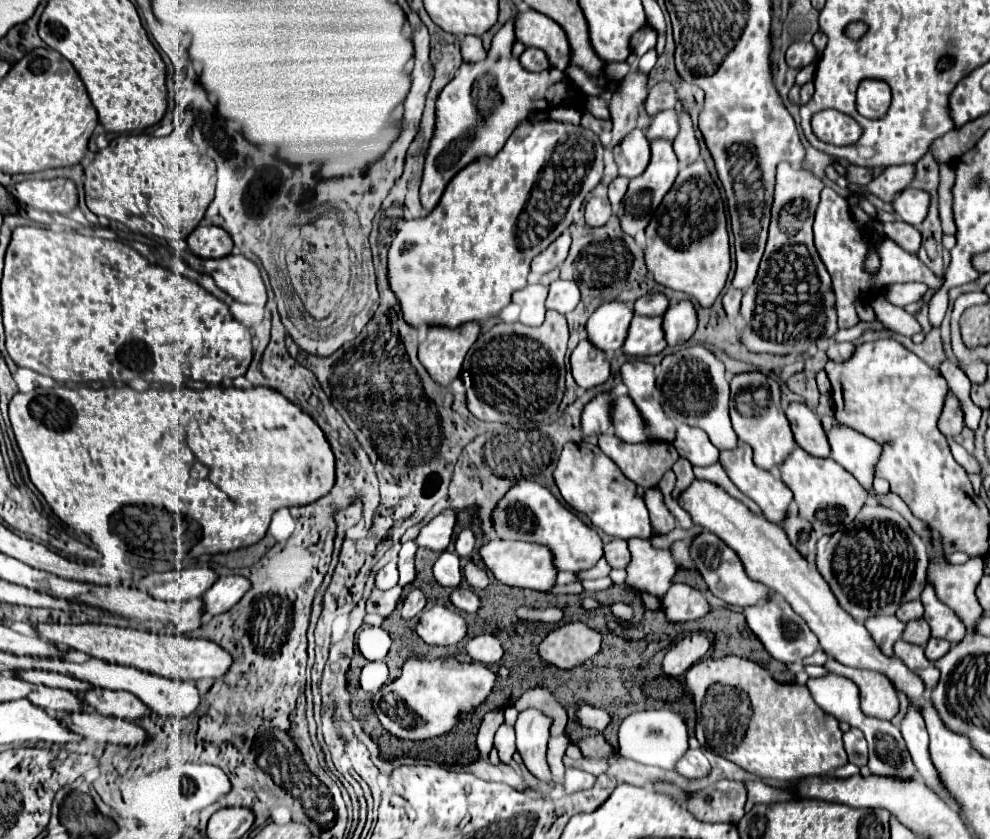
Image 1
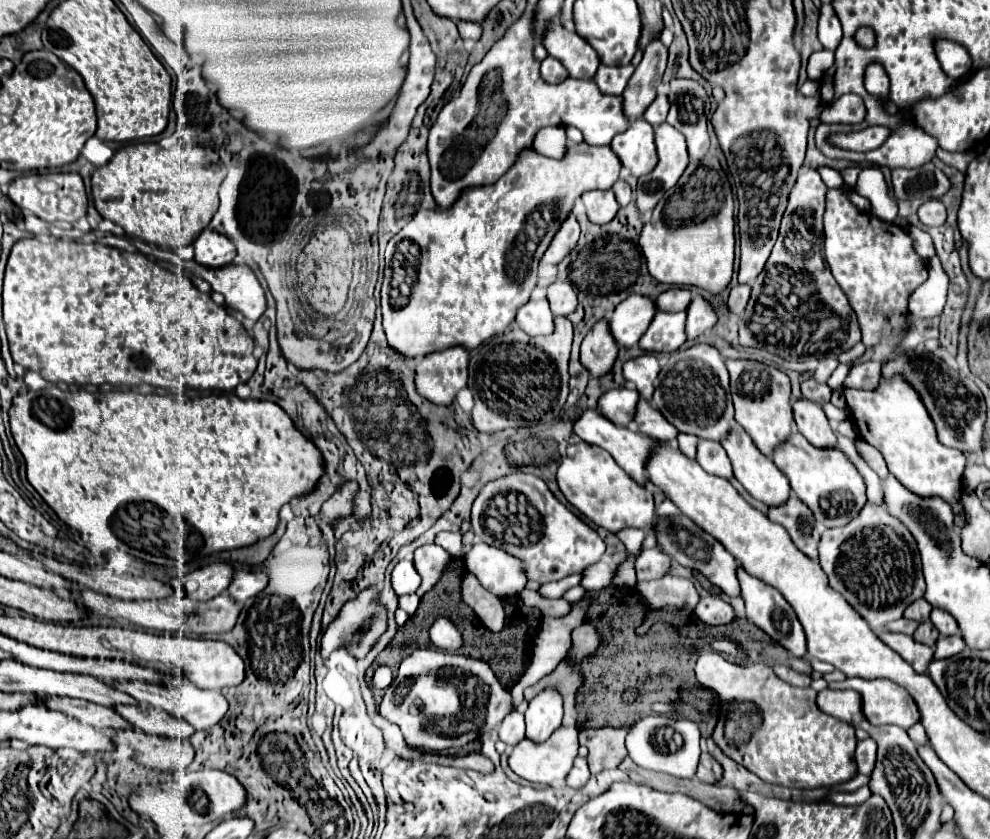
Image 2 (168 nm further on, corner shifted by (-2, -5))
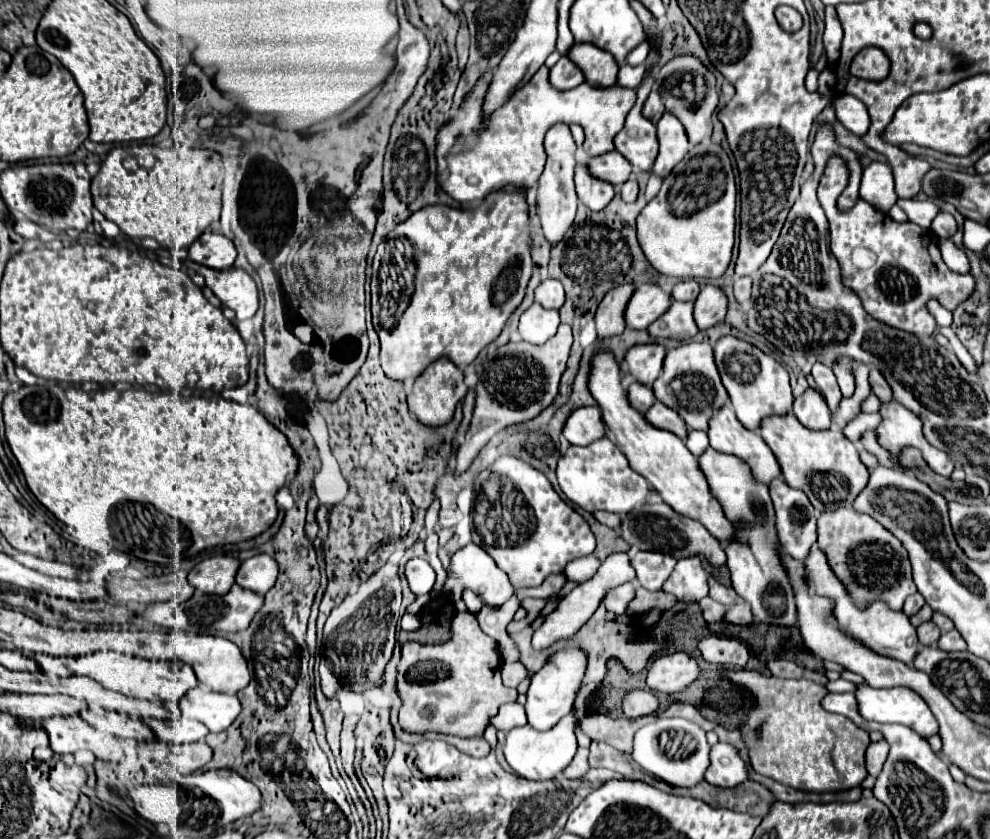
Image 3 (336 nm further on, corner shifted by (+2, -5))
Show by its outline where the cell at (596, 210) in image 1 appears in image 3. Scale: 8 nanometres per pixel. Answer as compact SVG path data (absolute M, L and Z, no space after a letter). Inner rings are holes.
M578 165L576 167L576 195L578 199L590 209L590 211L600 211L604 209L612 197L616 195L614 187L604 183L604 181L596 181L592 179L592 175L586 171L586 165Z

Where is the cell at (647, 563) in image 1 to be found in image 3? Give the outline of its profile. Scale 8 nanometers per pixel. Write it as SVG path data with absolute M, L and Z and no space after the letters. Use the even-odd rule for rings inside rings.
M596 511L594 513L594 517L602 523L602 525L606 525L606 527L610 527L610 529L620 529L620 517L616 515L616 513L608 513L608 511Z

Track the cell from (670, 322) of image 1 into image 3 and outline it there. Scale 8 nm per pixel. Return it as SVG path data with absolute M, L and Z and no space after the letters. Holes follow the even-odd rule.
M704 285L698 299L694 301L694 321L700 331L714 327L716 323L724 321L726 315L726 297L714 285Z

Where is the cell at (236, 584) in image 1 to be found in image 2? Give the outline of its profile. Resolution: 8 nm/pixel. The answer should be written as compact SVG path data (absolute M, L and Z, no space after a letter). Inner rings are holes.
M238 571L228 587L230 595L236 601L246 601L254 595L258 595L268 585L268 575L262 571Z

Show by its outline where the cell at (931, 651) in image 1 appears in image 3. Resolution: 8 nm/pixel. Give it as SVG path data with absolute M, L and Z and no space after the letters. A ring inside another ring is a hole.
M952 629L952 631L944 633L938 639L938 649L942 649L942 651L964 651L966 649L966 641L962 639L962 635L956 629Z

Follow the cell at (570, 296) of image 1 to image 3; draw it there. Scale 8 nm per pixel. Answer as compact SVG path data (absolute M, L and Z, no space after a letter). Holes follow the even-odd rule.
M546 279L536 289L536 301L548 309L560 309L564 305L564 287L556 279Z

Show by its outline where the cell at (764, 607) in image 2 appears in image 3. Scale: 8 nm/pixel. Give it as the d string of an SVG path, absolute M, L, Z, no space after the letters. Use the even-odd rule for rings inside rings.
M708 447L698 457L702 473L708 477L710 489L718 501L724 505L726 517L730 521L744 521L742 531L738 533L736 541L728 543L728 569L734 591L752 607L754 623L770 623L780 627L794 627L796 625L796 605L794 593L784 573L784 567L778 559L778 537L774 529L774 509L768 495L768 487L754 481L750 469L740 461L726 453L720 453Z

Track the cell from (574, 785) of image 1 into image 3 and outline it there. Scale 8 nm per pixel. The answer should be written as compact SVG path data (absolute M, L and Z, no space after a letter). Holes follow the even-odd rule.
M578 747L576 757L574 757L574 759L572 759L572 763L564 769L564 777L566 777L566 779L580 779L580 777L584 777L584 775L586 775L586 771L590 769L586 759L588 759L588 749Z

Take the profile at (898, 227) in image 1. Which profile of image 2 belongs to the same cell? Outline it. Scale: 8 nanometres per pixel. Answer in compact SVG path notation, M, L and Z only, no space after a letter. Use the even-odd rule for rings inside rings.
M910 227L908 233L912 235L914 239L914 245L916 245L916 251L928 261L934 257L934 245L932 245L932 237L924 231L924 229L918 229L918 227Z

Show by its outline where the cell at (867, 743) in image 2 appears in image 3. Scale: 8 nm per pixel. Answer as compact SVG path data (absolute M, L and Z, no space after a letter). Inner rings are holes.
M876 741L876 743L868 745L868 749L866 749L866 771L868 771L868 775L876 777L880 773L886 755L888 755L888 743L886 741Z

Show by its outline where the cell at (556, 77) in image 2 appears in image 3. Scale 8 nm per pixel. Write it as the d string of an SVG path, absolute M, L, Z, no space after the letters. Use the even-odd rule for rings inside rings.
M560 57L560 61L550 69L550 83L554 89L572 89L584 81L584 75L568 57Z

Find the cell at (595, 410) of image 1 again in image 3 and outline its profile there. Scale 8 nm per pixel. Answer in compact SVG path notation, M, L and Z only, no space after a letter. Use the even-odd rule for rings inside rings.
M632 383L628 387L628 401L630 401L630 407L632 409L636 409L638 413L646 413L650 409L650 405L654 403L654 393L646 385Z

